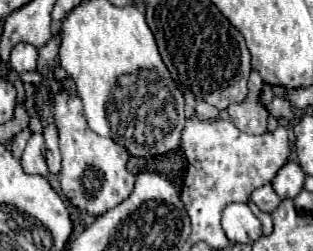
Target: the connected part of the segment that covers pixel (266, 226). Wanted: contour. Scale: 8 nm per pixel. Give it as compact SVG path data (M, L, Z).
M252 201L248 203L250 205L250 209L254 211L254 215L260 219L260 223L262 223L262 235L270 235L272 233L272 215L270 213L262 213Z

